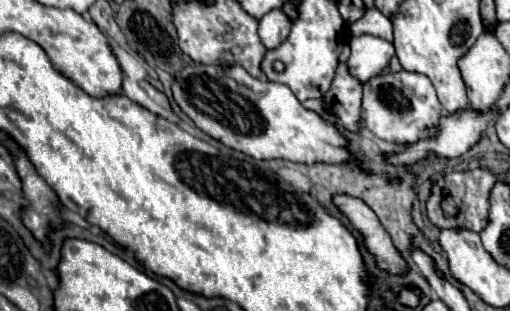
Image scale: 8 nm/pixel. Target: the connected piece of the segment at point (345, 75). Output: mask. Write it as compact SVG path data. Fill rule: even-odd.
M345 62L339 64L329 92L325 94L329 112L333 112L347 130L359 130L361 114L361 82L349 74Z

